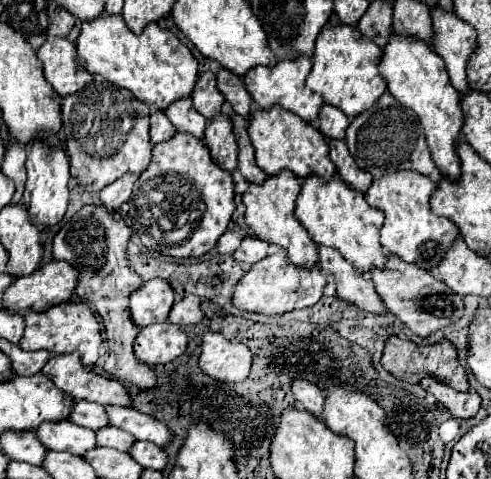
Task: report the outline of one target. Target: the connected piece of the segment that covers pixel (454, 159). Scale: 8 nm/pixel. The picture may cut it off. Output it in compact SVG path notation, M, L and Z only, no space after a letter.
M392 33L388 45L384 47L380 73L388 83L388 91L404 107L412 109L420 117L438 171L450 181L460 179L460 157L456 153L456 143L460 141L464 115L460 109L460 93L450 85L442 57L436 55L426 43L420 43L418 39L404 39Z

